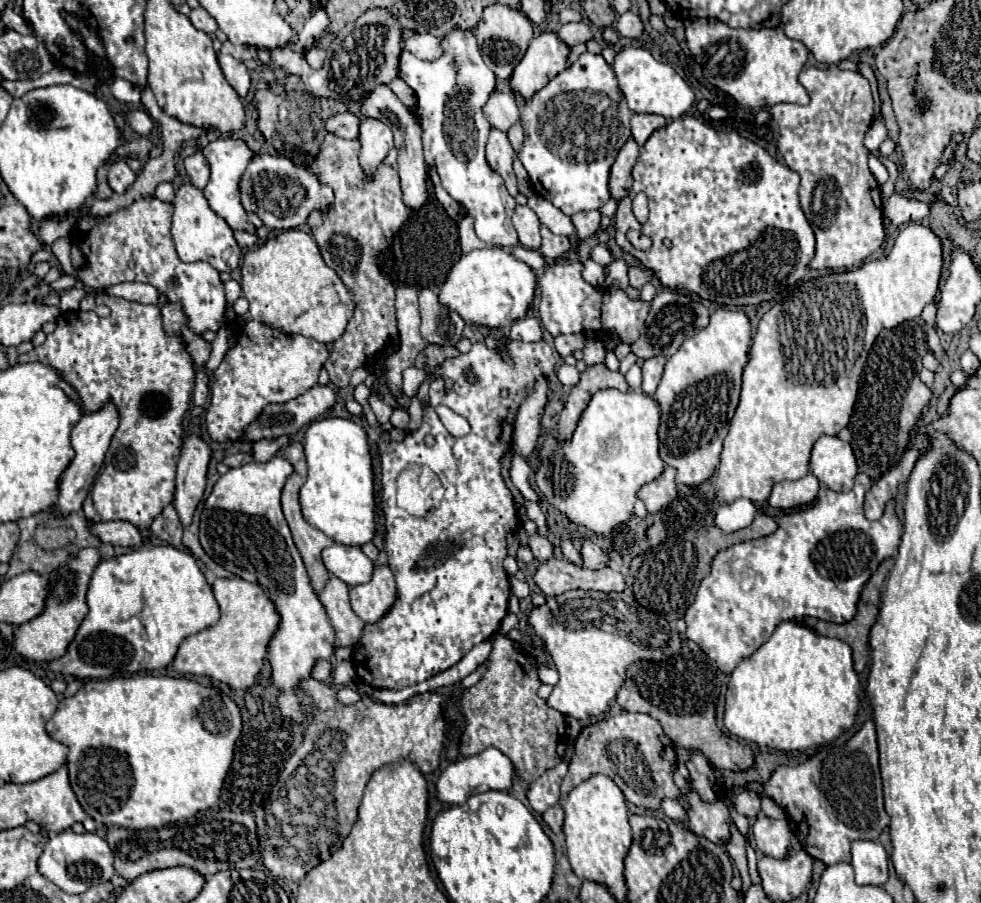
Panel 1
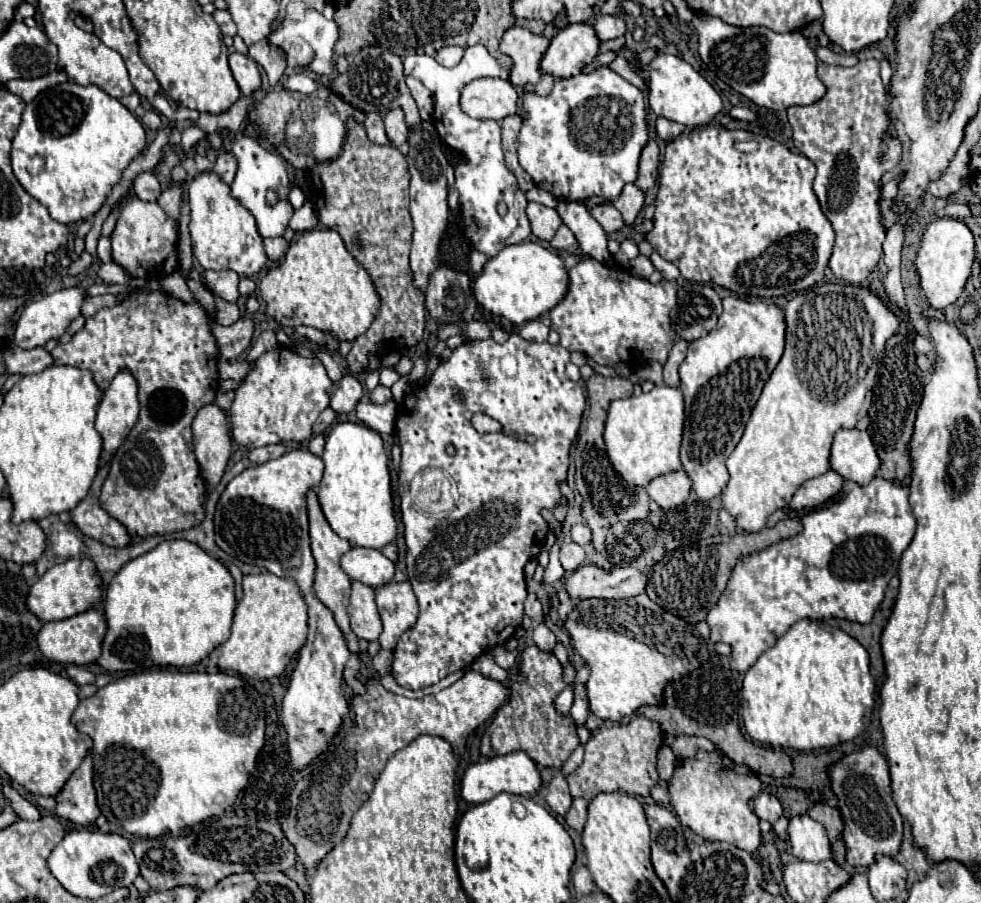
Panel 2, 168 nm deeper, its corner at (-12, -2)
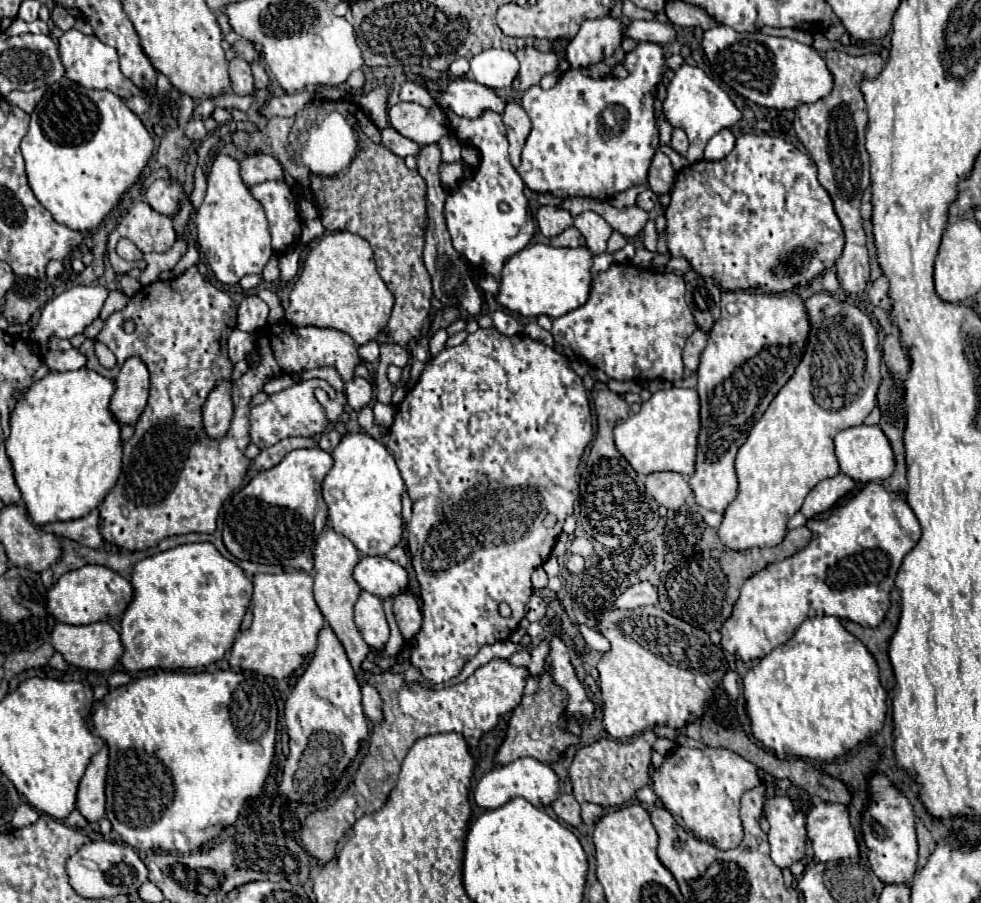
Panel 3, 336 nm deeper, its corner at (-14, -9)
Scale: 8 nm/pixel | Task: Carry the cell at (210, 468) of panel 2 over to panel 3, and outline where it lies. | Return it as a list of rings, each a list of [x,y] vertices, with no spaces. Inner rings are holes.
[[[246,360],[238,362],[234,366],[231,377],[218,382],[218,386],[214,386],[214,390],[208,394],[206,404],[202,408],[202,414],[204,414],[204,428],[212,438],[222,438],[228,432],[232,412],[234,412],[232,384],[245,374],[248,368]]]

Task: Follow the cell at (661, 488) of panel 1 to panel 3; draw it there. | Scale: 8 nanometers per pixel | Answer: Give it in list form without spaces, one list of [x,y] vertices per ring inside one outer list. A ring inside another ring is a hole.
[[[654,472],[646,476],[646,492],[668,510],[678,510],[692,494],[688,480],[678,472]]]

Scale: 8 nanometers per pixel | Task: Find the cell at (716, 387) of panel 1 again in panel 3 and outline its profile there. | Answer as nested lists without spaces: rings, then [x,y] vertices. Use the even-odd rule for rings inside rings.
[[[722,292],[722,314],[718,322],[714,322],[708,346],[702,352],[696,388],[700,396],[702,430],[690,488],[702,508],[722,514],[736,498],[736,452],[778,390],[792,378],[794,364],[798,366],[806,352],[808,334],[810,322],[806,318],[806,306],[796,292]]]

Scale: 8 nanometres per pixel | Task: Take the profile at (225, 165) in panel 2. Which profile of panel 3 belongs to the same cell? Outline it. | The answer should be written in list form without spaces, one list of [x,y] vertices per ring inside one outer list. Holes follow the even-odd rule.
[[[254,154],[254,156],[246,156],[240,160],[242,166],[242,178],[248,186],[266,182],[266,180],[282,180],[284,178],[284,170],[280,166],[280,162],[268,154]]]

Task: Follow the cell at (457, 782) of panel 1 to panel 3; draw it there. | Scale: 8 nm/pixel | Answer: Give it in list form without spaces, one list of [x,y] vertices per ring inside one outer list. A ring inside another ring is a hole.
[[[518,758],[484,774],[474,790],[474,800],[480,808],[498,808],[518,796],[526,798],[536,808],[550,806],[558,798],[558,774],[548,764],[542,764],[536,758]]]

